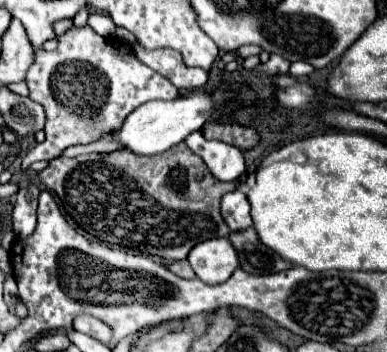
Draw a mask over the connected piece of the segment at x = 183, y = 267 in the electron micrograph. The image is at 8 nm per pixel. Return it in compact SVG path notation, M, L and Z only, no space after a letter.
M183 259L183 261L173 261L173 263L167 265L167 269L171 269L173 273L177 273L177 275L183 277L183 279L193 279L193 277L195 277L195 273L193 273L193 269L191 269L191 265L189 265L187 259Z

